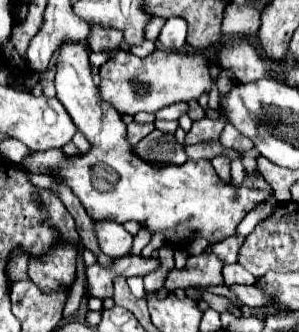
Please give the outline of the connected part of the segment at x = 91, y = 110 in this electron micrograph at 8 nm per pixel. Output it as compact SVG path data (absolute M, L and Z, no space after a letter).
M64 39L56 55L54 85L58 101L90 141L90 153L80 157L56 157L54 151L32 153L22 163L34 173L42 173L42 169L58 171L92 219L114 217L120 223L136 221L152 235L162 233L166 243L176 247L184 247L198 237L212 245L220 243L228 235L236 235L236 227L242 217L272 195L272 187L266 183L262 173L258 169L252 175L244 173L244 183L236 189L232 183L224 183L206 159L186 161L180 167L156 167L136 159L130 151L130 143L126 141L126 125L122 123L120 113L100 97L100 89L92 81L88 55L90 49L84 41Z

